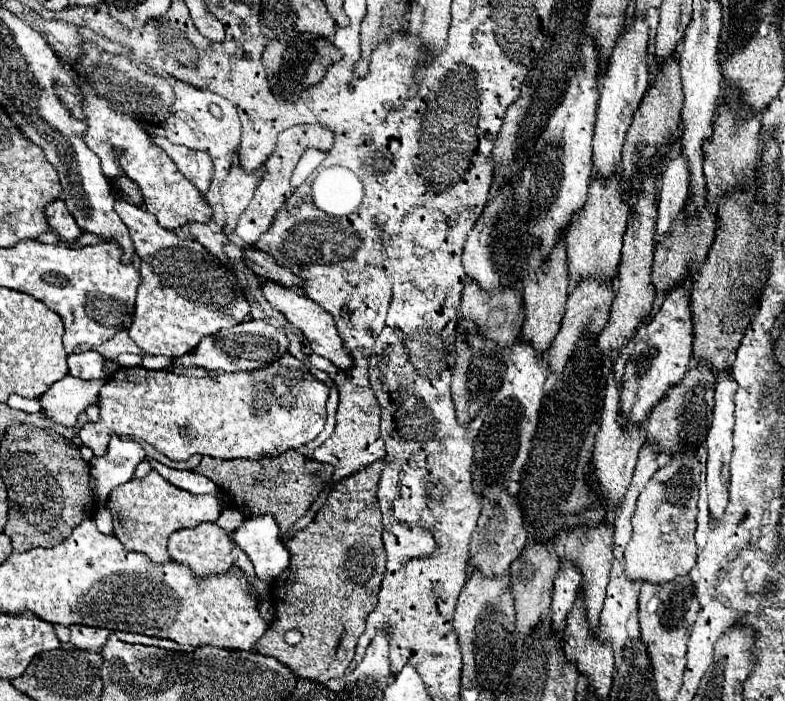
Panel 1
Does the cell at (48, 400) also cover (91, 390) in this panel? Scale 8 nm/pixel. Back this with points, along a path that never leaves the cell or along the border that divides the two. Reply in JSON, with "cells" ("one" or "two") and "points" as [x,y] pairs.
{"cells":"one","points":[[61,400]]}

